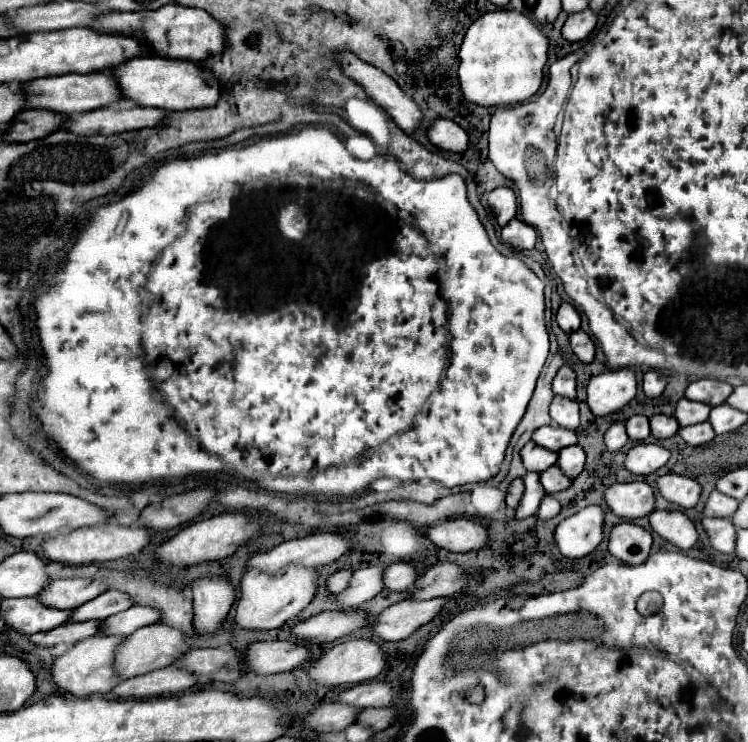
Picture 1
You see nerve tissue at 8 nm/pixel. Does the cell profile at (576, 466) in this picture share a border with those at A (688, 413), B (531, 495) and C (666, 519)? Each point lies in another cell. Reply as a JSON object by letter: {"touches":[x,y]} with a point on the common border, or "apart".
{"A":"apart","B":"apart","C":"apart"}

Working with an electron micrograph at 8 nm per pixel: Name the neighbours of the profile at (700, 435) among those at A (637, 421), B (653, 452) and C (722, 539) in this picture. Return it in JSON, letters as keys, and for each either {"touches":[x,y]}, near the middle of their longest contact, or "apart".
{"A":"apart","B":"apart","C":"apart"}

